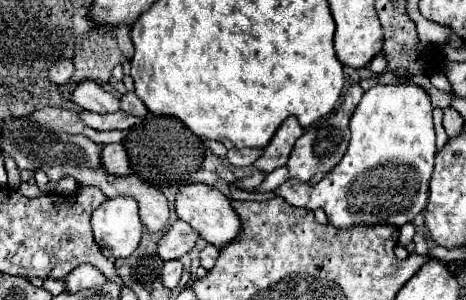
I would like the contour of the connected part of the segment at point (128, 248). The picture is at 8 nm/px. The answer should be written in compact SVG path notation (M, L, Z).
M132 197L106 199L92 215L94 239L116 259L130 257L140 243L144 225L138 217L138 203Z

